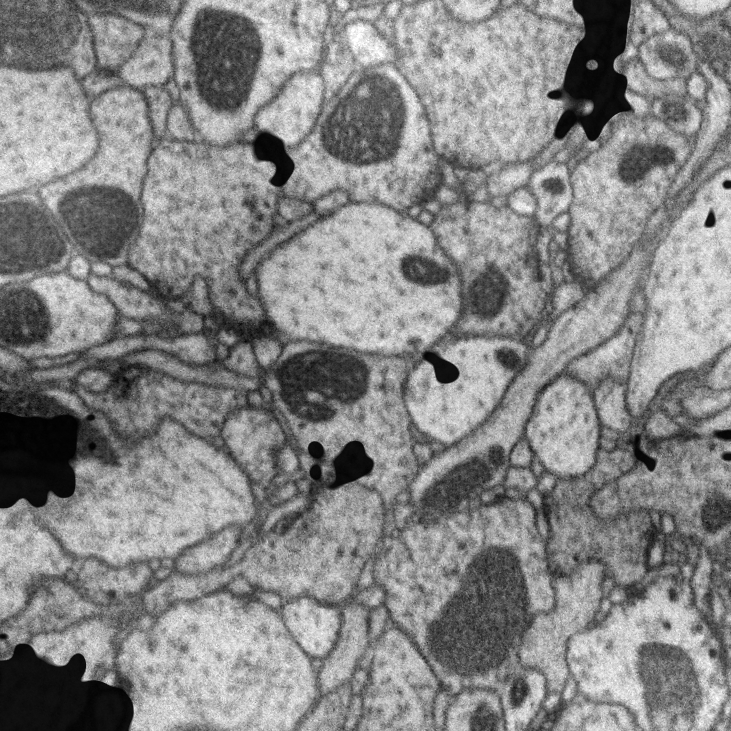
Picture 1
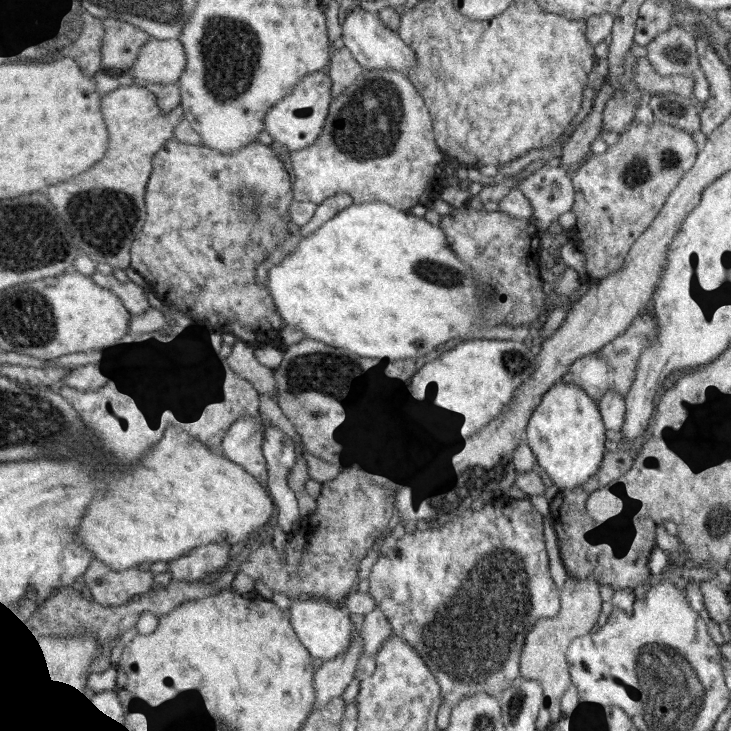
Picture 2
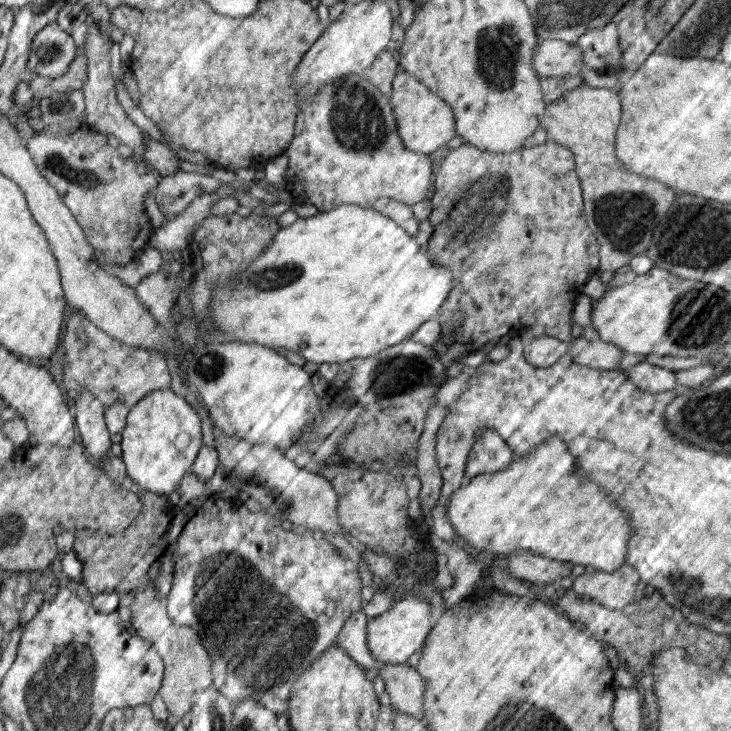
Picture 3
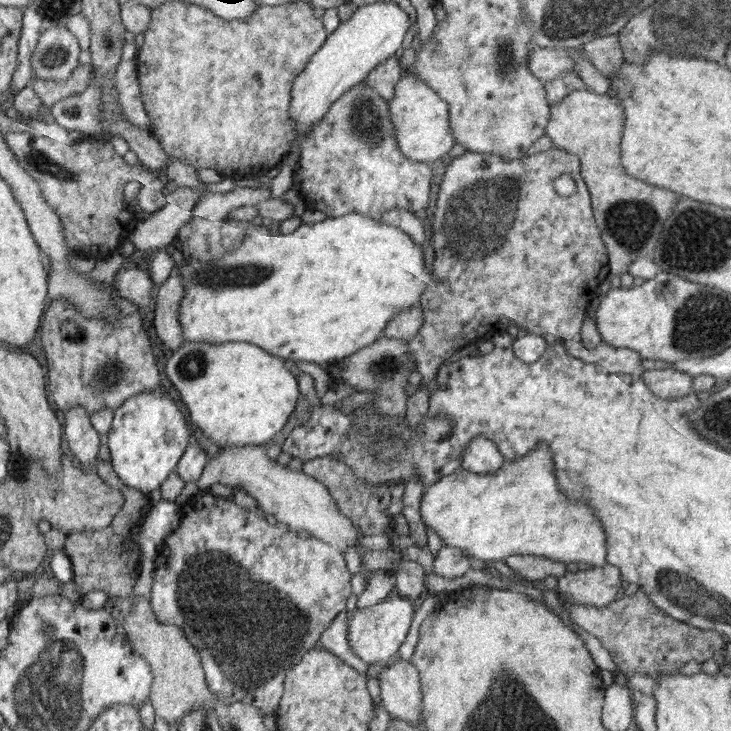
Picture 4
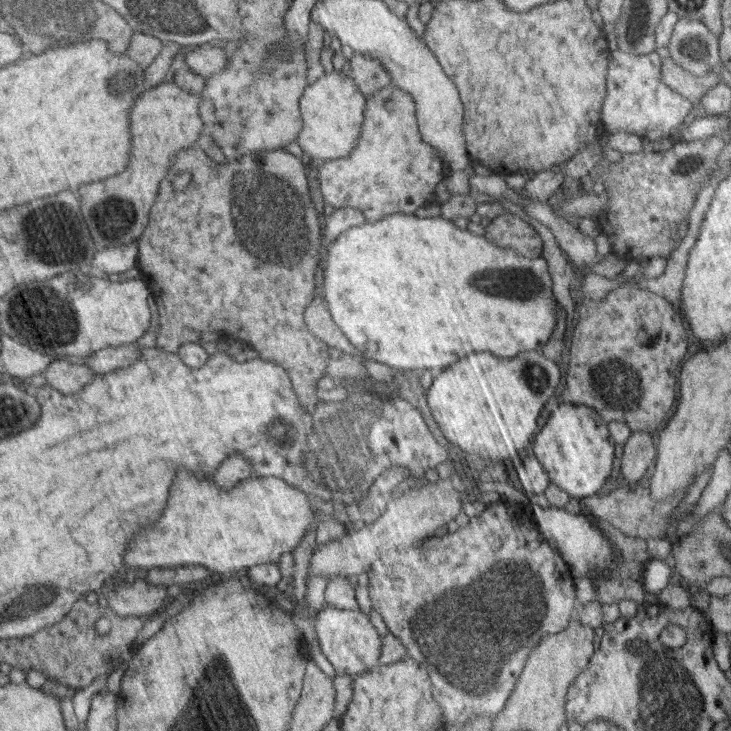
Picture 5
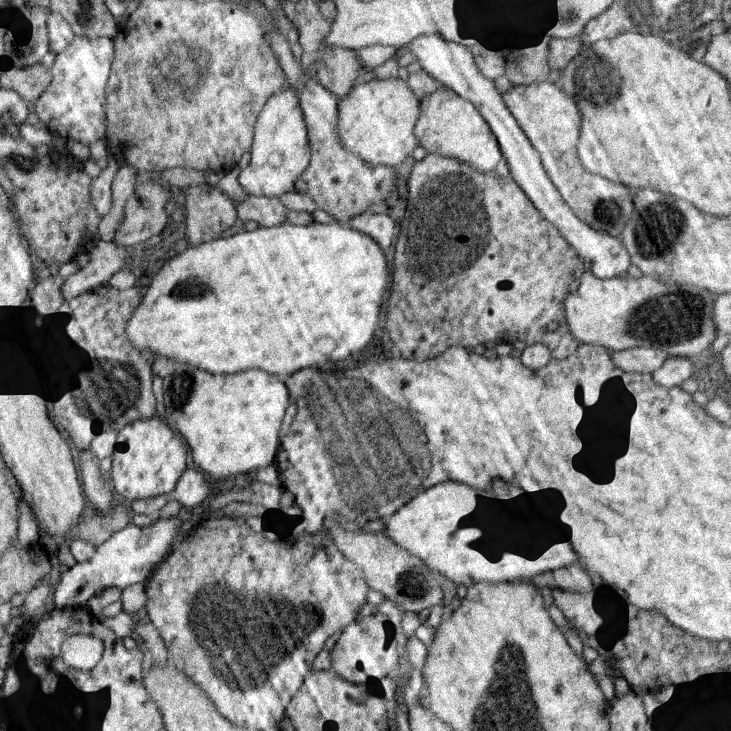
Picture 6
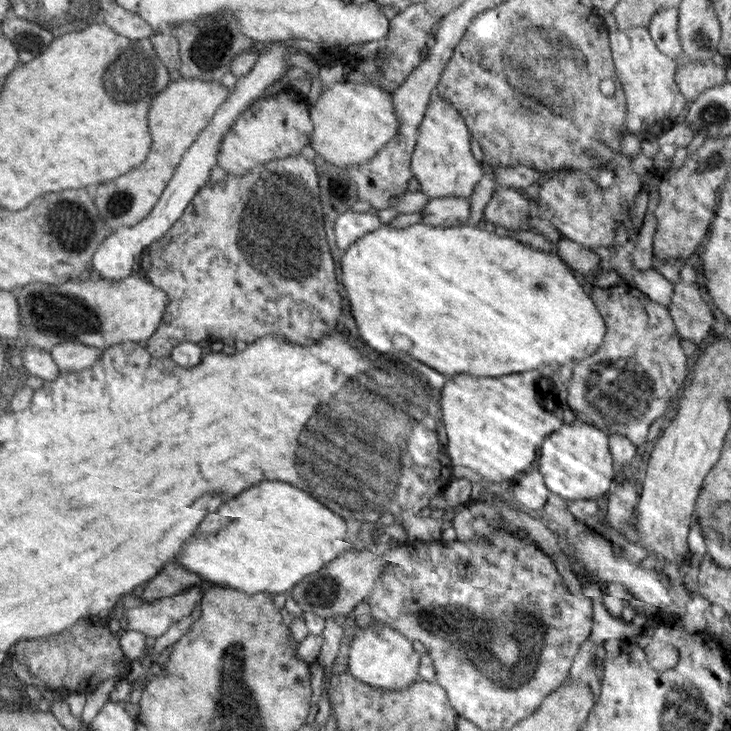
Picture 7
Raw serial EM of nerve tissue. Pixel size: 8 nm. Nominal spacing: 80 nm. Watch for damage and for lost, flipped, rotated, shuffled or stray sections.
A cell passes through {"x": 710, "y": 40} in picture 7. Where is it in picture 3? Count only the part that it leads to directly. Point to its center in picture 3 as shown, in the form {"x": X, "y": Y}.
{"x": 51, "y": 52}

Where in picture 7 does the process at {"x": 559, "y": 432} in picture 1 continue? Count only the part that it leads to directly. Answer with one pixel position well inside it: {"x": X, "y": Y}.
{"x": 575, "y": 463}

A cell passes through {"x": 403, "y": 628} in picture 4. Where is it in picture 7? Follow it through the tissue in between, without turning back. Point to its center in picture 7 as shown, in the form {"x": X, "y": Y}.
{"x": 381, "y": 657}

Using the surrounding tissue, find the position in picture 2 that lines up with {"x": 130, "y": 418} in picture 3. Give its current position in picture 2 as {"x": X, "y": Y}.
{"x": 600, "y": 418}

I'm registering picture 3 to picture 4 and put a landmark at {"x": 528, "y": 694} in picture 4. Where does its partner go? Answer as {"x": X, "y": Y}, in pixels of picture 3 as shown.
{"x": 539, "y": 699}

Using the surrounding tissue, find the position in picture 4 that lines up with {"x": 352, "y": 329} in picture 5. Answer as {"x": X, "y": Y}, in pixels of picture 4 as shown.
{"x": 367, "y": 324}

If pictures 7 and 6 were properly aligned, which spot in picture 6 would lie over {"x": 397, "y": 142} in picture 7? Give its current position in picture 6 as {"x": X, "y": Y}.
{"x": 323, "y": 145}

